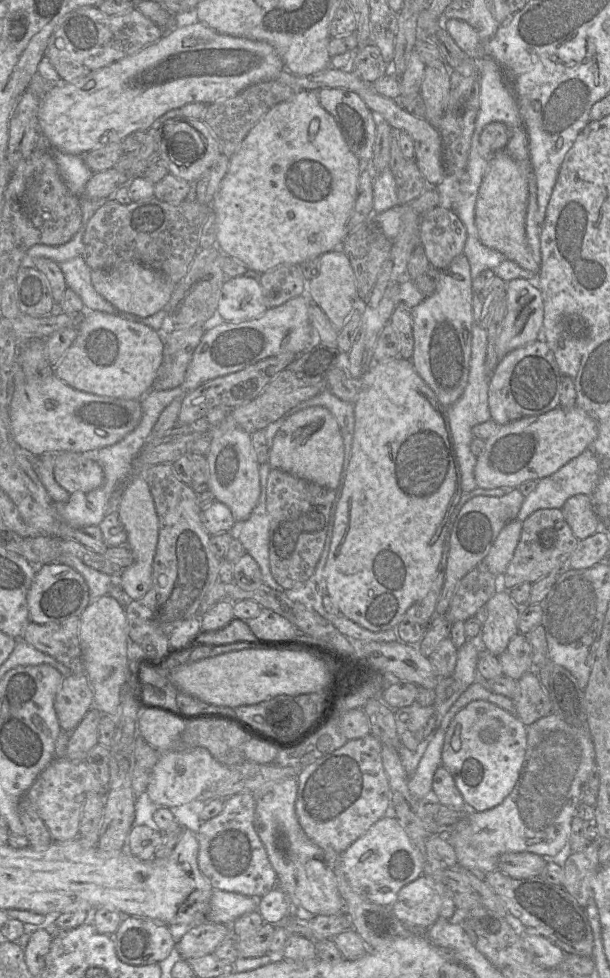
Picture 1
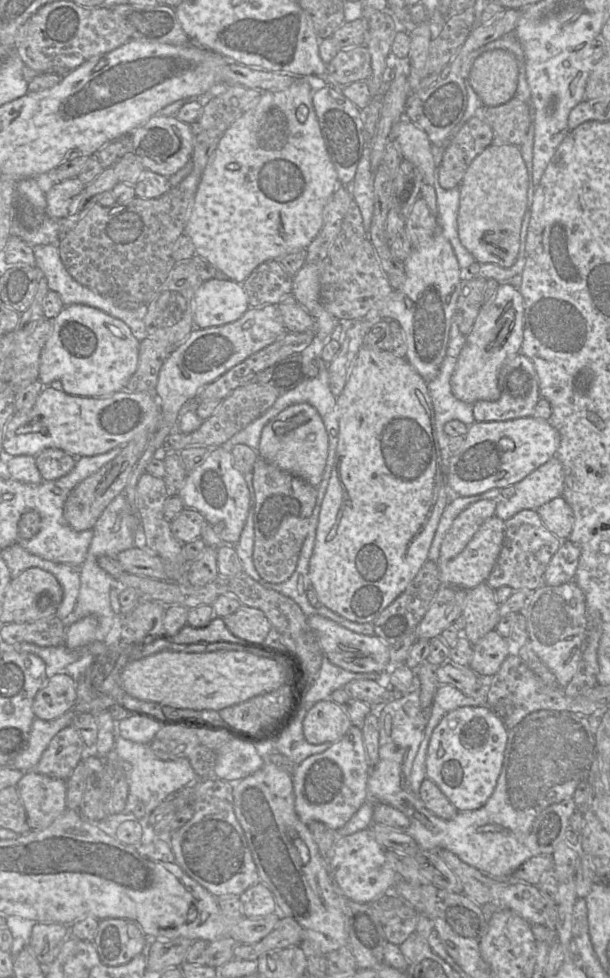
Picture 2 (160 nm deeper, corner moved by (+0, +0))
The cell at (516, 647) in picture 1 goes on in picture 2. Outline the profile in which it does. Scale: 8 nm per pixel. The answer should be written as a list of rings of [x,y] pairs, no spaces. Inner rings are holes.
[[[495,630],[487,633],[473,645],[473,658],[469,668],[480,677],[492,677],[510,654],[510,646],[505,638]]]

